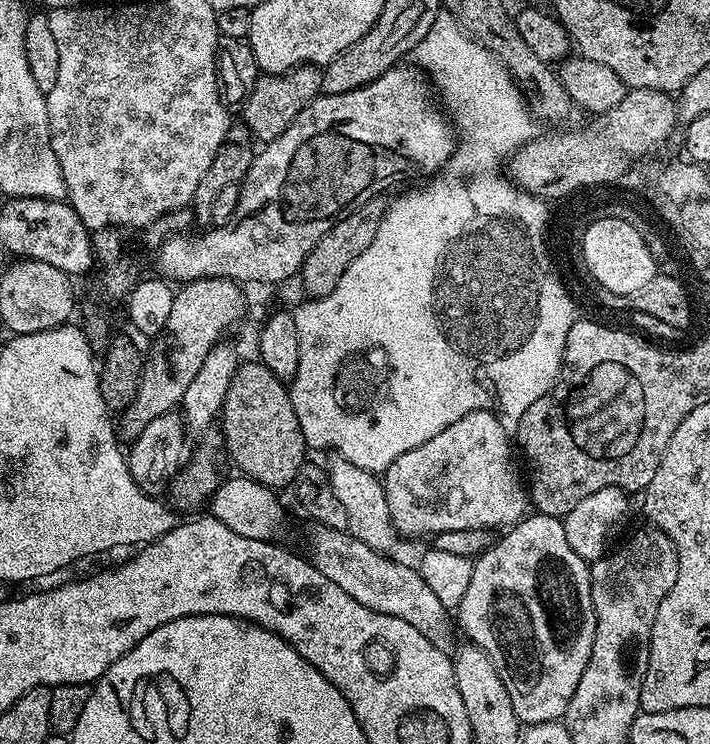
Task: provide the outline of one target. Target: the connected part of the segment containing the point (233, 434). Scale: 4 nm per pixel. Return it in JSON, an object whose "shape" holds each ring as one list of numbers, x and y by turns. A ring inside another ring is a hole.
{"shape":[[252,358,252,361,241,363,237,368,230,390,226,394,226,402,222,413,222,424,224,420,223,447,226,449,226,456,233,460,245,477,257,480,267,488,281,490,293,483,300,474,300,469,306,463,306,445,302,438,302,426,298,426,298,414,294,414,292,399,288,393,289,385,279,380,265,364,259,359]]}

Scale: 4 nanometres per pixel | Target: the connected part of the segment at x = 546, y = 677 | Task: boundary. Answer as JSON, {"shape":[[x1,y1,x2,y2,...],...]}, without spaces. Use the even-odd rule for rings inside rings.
{"shape":[[528,514,507,529,504,537,497,539,480,556,475,557,470,574,470,586,466,594,462,594,462,602,454,609,455,619,461,633,465,632,471,643,477,644,494,662,494,670,498,670,498,678,506,685,506,694,510,694,510,702,514,705,514,714,518,714,521,725,527,726,538,722,560,720,570,706,570,698,574,698,574,690,578,690,578,682,582,678,582,670,586,670,586,662,590,662,590,650,594,646,596,633,596,615,592,605,592,573,589,561,578,558,574,550,570,550,570,542,566,542,564,521,559,516,542,516]]}

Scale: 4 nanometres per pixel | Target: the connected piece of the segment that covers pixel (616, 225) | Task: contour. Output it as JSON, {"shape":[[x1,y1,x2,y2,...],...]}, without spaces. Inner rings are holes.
{"shape":[[602,217,591,221,584,234,583,259,593,280,606,290,625,298,646,286,658,273,658,261,651,256,640,230,618,217]]}

